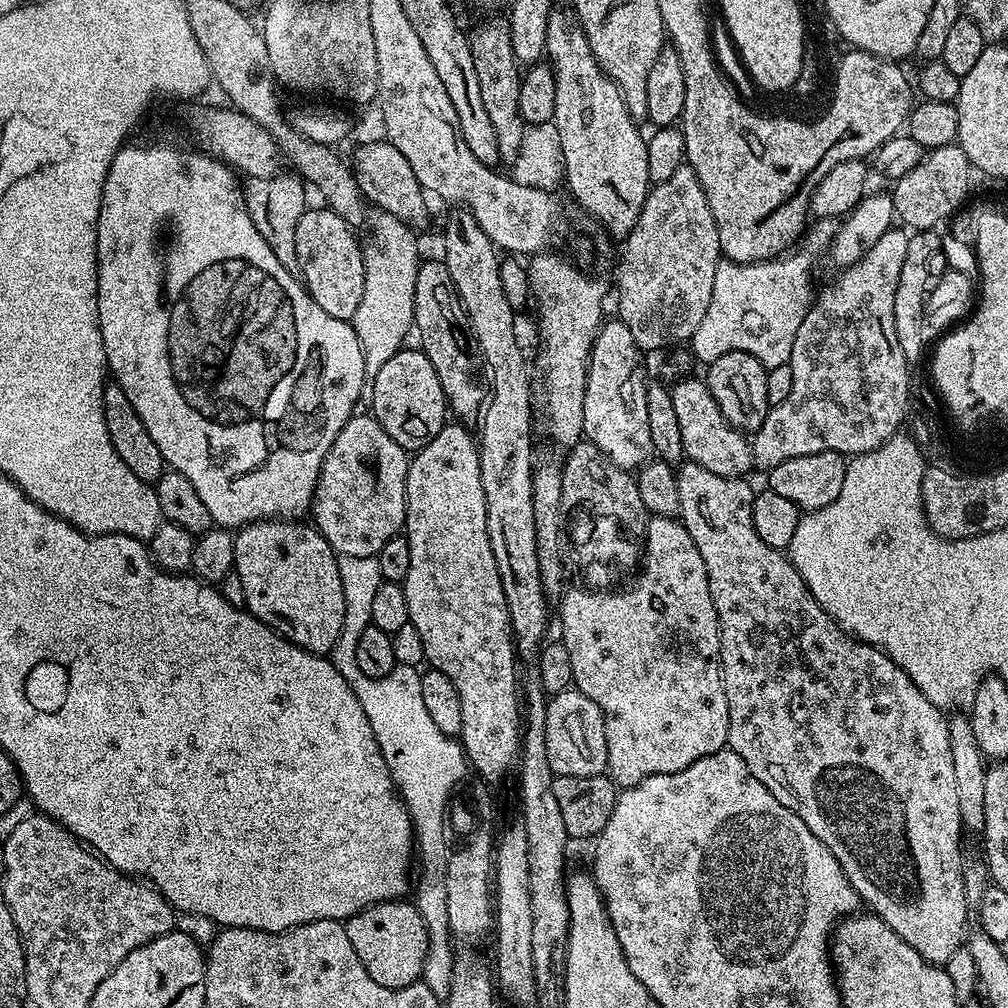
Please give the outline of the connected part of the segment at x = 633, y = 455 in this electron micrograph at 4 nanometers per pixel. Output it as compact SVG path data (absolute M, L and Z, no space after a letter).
M608 318L600 325L588 359L586 398L582 410L584 436L598 446L614 466L625 470L638 470L654 456L646 410L649 381L644 380L644 364L640 356L642 350L638 342L634 342L629 327L619 318Z

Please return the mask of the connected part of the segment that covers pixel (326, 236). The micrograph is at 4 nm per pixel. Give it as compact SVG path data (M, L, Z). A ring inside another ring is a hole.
M327 206L309 207L308 211L298 218L298 234L294 234L294 246L298 254L300 276L308 293L330 314L330 318L342 318L351 321L354 310L358 310L358 302L362 302L364 293L364 249L361 241L356 241L357 233L341 216L334 214Z

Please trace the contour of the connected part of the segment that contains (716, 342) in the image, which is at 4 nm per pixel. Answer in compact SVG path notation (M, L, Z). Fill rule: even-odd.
M812 230L805 231L799 243L783 256L775 260L760 260L757 264L721 259L714 274L710 307L694 337L694 345L704 362L722 358L724 352L748 352L762 360L767 369L788 363L798 326L802 326L802 318L806 318L808 306L814 299L812 280L808 276L801 278L800 267L805 264L805 257L815 240Z

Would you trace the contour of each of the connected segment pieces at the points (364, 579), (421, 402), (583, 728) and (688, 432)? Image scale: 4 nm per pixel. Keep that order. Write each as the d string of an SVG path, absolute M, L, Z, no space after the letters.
M340 556L338 559L338 578L342 578L342 598L346 598L346 618L342 618L342 634L338 634L338 642L334 642L330 653L332 665L346 678L350 690L362 702L362 710L366 710L366 718L370 721L370 730L374 730L374 738L378 738L378 750L390 770L390 778L396 784L396 790L404 800L406 810L412 819L412 835L414 837L414 852L418 857L418 879L414 884L414 903L420 912L422 922L426 926L428 935L428 953L424 963L422 983L434 990L436 997L442 1002L447 1000L450 994L450 986L454 978L454 970L458 959L457 953L452 953L454 941L450 930L450 914L446 914L446 890L444 889L444 875L448 865L450 847L448 848L448 836L444 833L444 815L448 812L448 799L452 791L460 784L466 769L466 757L459 739L442 734L438 726L430 718L422 698L422 682L420 672L410 666L397 664L390 674L385 676L367 676L358 670L358 638L362 638L362 630L370 627L372 615L370 609L374 603L374 594L380 584L385 583L382 578L382 570L378 570L378 562L375 556L366 558L354 558L353 556Z
M408 346L396 352L394 358L390 358L390 362L386 362L386 366L382 366L382 370L378 370L378 374L370 380L371 415L376 417L386 434L390 434L390 438L406 450L425 448L444 428L450 412L442 382L438 382L438 374L434 366L430 366L430 358L426 358L422 350L413 348Z
M574 686L555 693L549 699L546 710L546 758L550 760L550 770L556 776L599 776L608 767L606 726L602 710L598 702L586 698L586 694L582 694Z
M677 379L671 385L685 457L691 463L710 470L710 474L722 474L722 478L747 477L747 472L754 468L749 437L726 422L722 410L718 410L718 402L714 402L714 394L710 394L703 379L688 379Z

